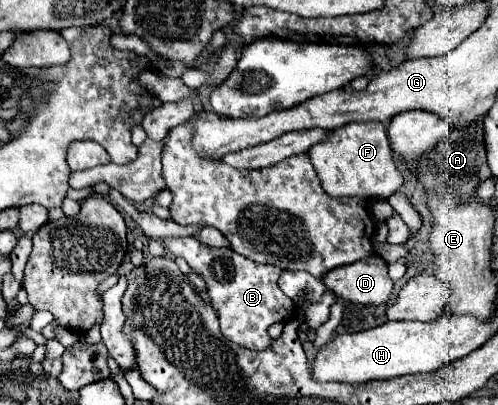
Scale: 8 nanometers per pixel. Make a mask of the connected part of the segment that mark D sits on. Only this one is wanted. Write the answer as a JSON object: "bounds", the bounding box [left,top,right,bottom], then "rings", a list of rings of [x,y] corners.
{"bounds":[321,256,393,304],"rings":[[[369,256],[369,260],[329,270],[321,280],[337,298],[353,304],[383,304],[393,290],[393,280],[387,276],[387,264],[379,256]]]}

